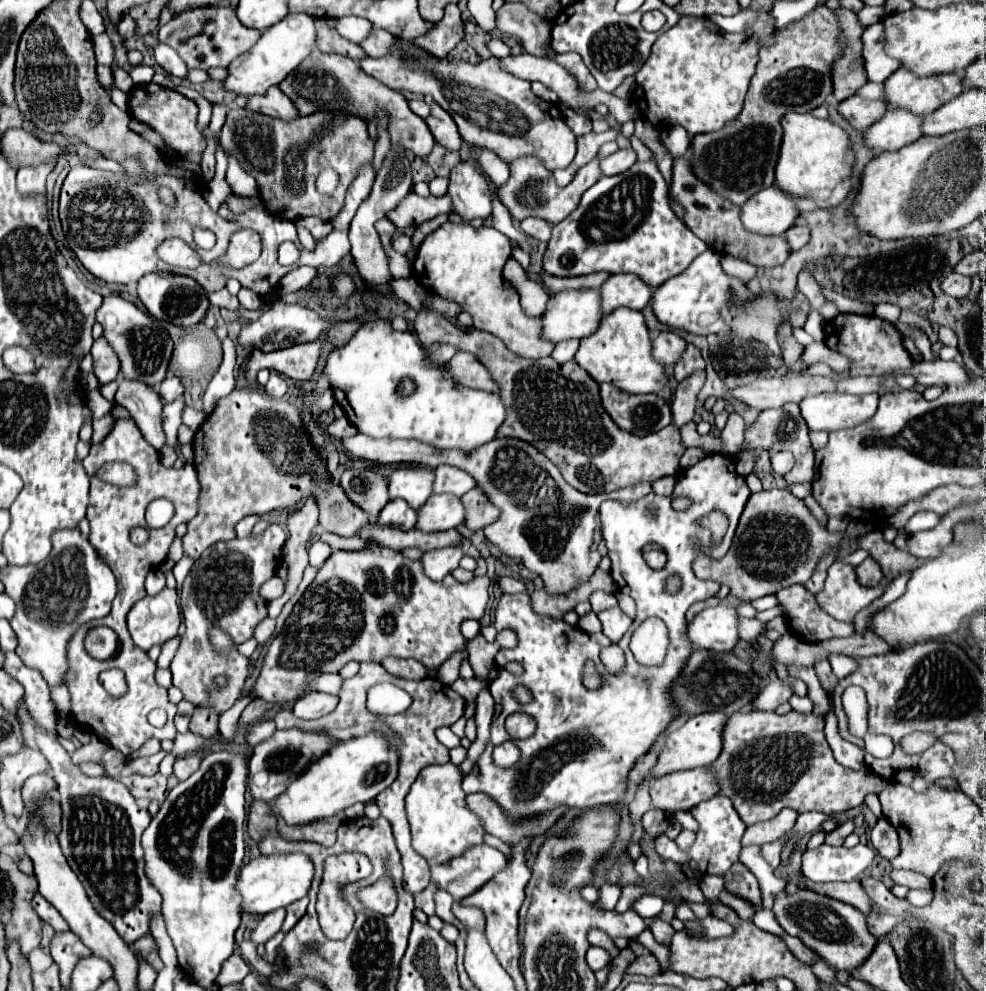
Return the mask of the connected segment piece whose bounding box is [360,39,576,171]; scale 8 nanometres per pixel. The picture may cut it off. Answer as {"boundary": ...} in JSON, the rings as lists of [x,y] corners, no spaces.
{"boundary":[[[396,39],[392,55],[382,59],[366,57],[360,61],[360,67],[366,75],[390,89],[432,95],[434,101],[452,115],[466,143],[494,151],[508,165],[518,157],[534,155],[546,169],[554,171],[568,167],[576,155],[576,135],[566,125],[560,109],[536,97],[530,89],[530,81],[506,73],[496,57],[484,59],[480,65],[470,65],[466,61],[450,63],[430,57],[410,41]]]}

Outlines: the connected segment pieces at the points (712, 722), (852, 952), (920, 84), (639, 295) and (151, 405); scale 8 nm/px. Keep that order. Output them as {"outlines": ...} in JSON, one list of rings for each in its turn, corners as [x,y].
{"outlines":[[[[700,713],[688,717],[688,721],[680,727],[674,727],[664,743],[664,749],[658,757],[656,767],[652,769],[652,777],[682,771],[682,769],[694,769],[702,765],[710,765],[718,759],[722,751],[722,731],[726,725],[726,715],[724,713]]],[[[798,889],[794,895],[786,895],[782,891],[776,897],[772,911],[788,935],[798,937],[806,947],[816,951],[822,959],[828,961],[828,965],[836,967],[838,971],[854,973],[872,955],[878,943],[878,937],[870,933],[866,917],[860,911],[842,901],[834,901],[806,889]]],[[[900,67],[886,79],[886,101],[890,107],[904,107],[916,115],[928,115],[964,91],[960,73],[920,77]]],[[[620,273],[612,275],[600,289],[602,293],[602,309],[604,313],[614,311],[616,307],[630,307],[630,309],[644,309],[652,295],[654,289],[648,283],[642,283],[636,275],[630,273]]],[[[118,377],[118,383],[120,387],[116,391],[116,405],[128,409],[144,439],[160,451],[166,445],[166,435],[162,429],[162,399],[142,381]]]]}

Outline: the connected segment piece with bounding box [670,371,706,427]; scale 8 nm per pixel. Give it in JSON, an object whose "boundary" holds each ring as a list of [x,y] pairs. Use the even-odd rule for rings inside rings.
{"boundary":[[[694,371],[694,375],[690,375],[682,383],[678,383],[674,401],[670,405],[672,407],[672,425],[682,427],[684,423],[692,421],[694,407],[698,401],[696,397],[698,397],[700,389],[704,387],[704,381],[706,381],[706,371]]]}

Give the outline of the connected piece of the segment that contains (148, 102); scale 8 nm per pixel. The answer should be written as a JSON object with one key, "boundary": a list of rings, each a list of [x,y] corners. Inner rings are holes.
{"boundary":[[[150,83],[150,85],[134,87],[134,91],[132,91],[130,99],[128,99],[128,111],[130,111],[132,117],[146,123],[154,131],[158,131],[172,149],[186,155],[186,161],[196,163],[196,165],[202,163],[202,153],[206,149],[206,141],[200,135],[200,131],[196,129],[198,107],[196,107],[194,101],[186,99],[184,95],[180,95],[180,93],[172,91],[172,89],[164,89],[160,85]]]}

